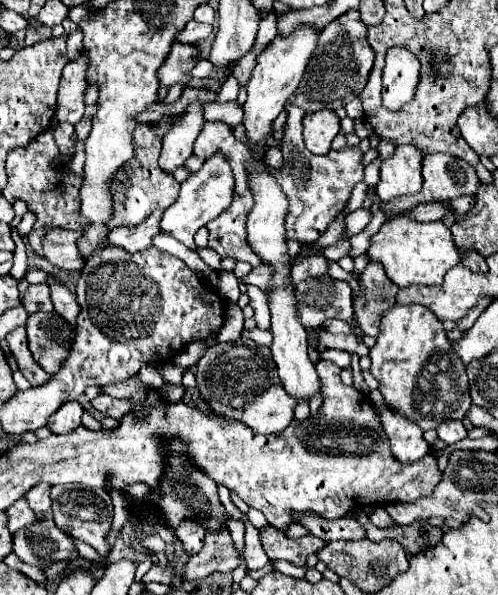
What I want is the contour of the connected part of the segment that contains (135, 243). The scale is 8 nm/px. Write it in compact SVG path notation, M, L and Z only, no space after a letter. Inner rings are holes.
M154 210L138 226L112 228L108 234L108 240L112 246L122 246L126 252L138 252L138 250L150 248L152 246L150 238L154 234L160 234L160 218L162 218L162 210Z

